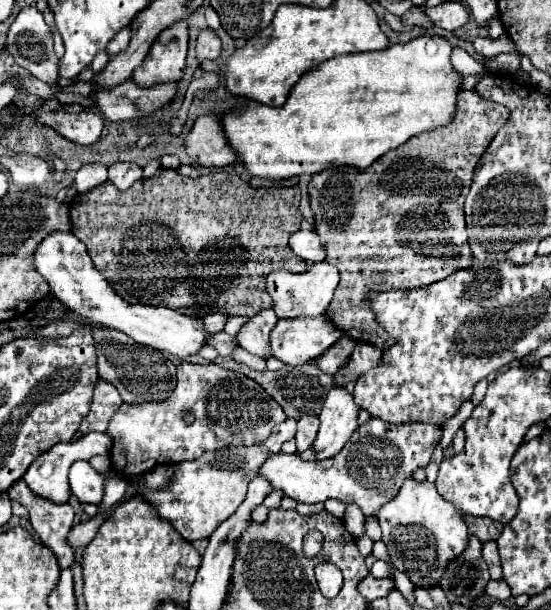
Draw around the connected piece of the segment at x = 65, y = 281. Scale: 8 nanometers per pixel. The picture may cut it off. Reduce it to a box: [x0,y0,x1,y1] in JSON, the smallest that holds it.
[33,232,209,360]

